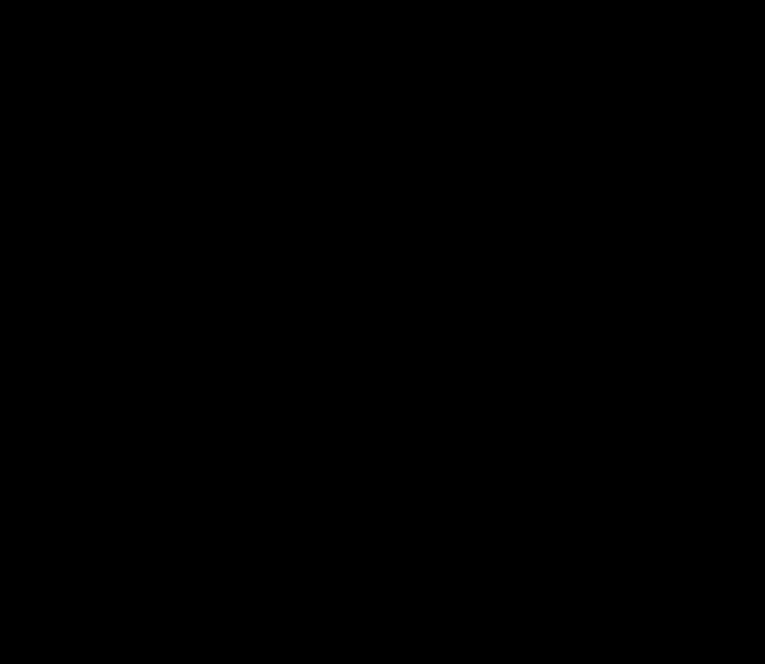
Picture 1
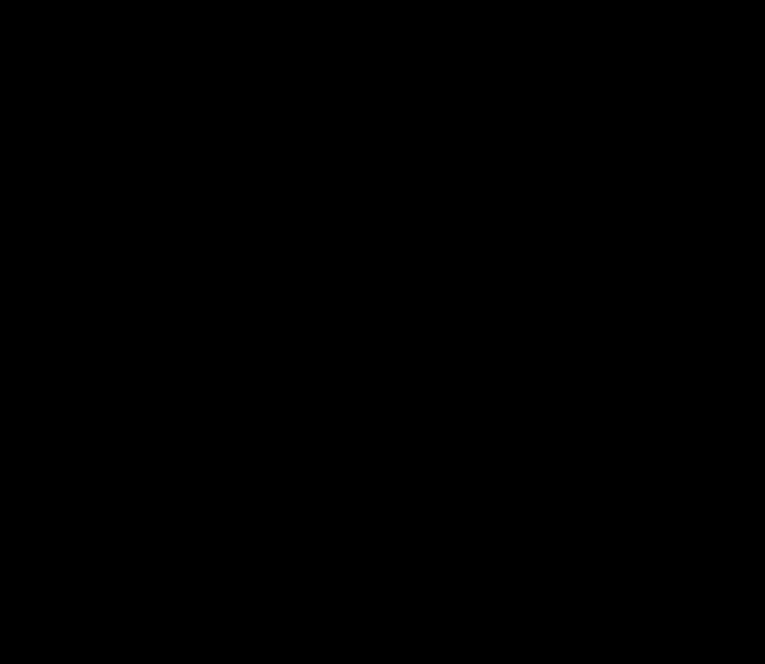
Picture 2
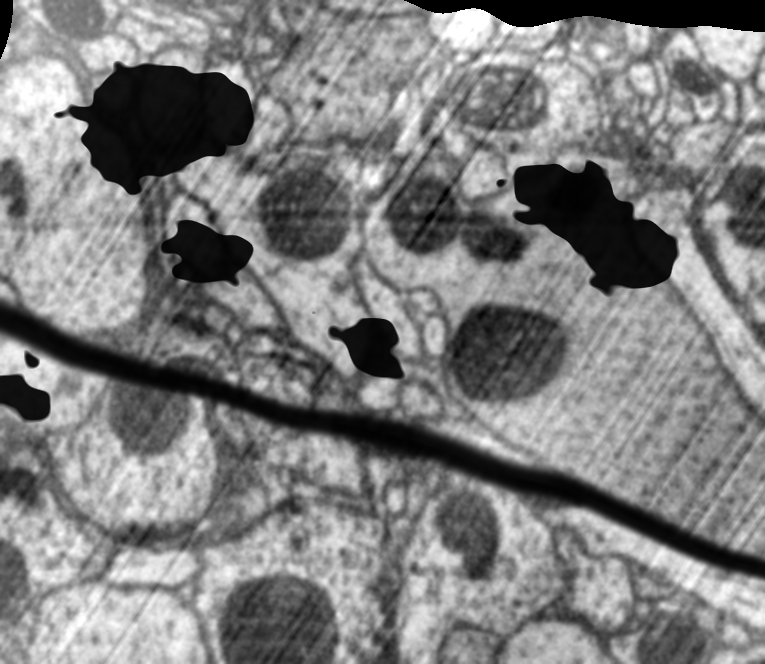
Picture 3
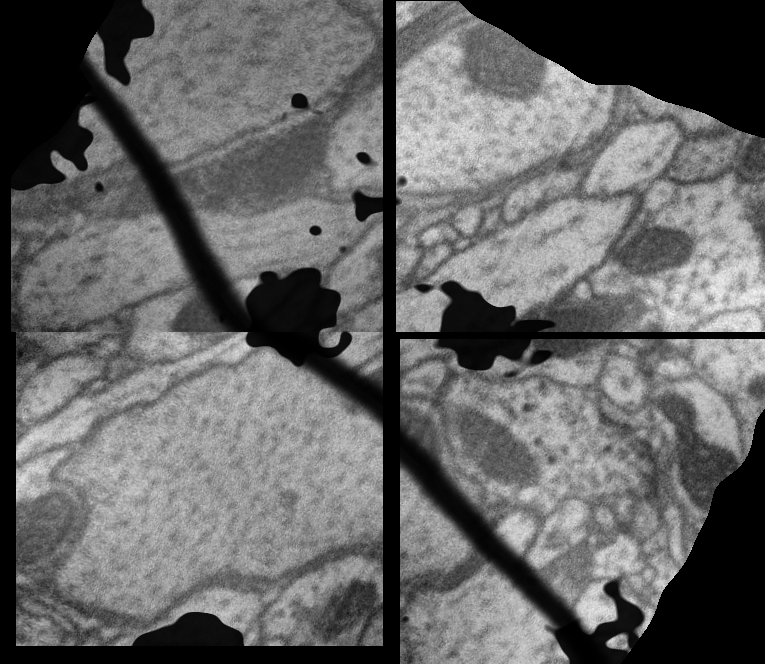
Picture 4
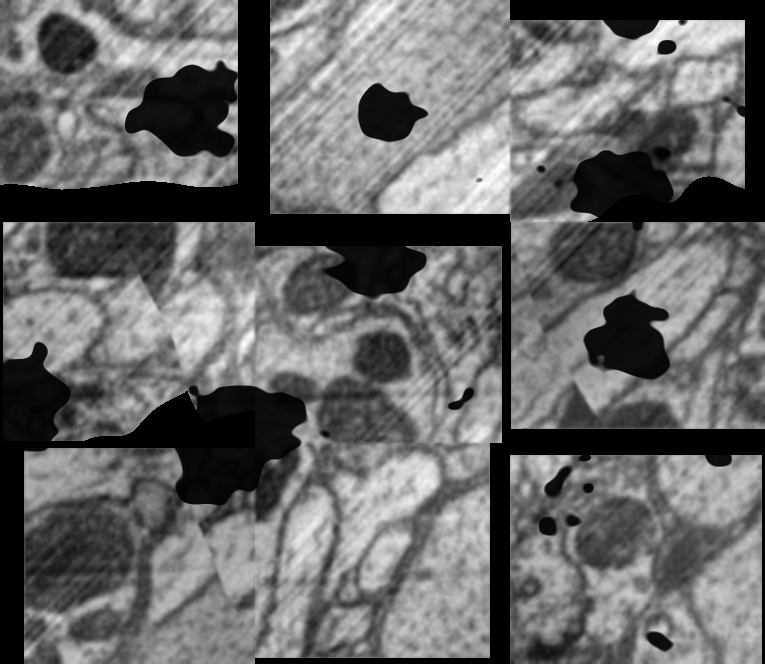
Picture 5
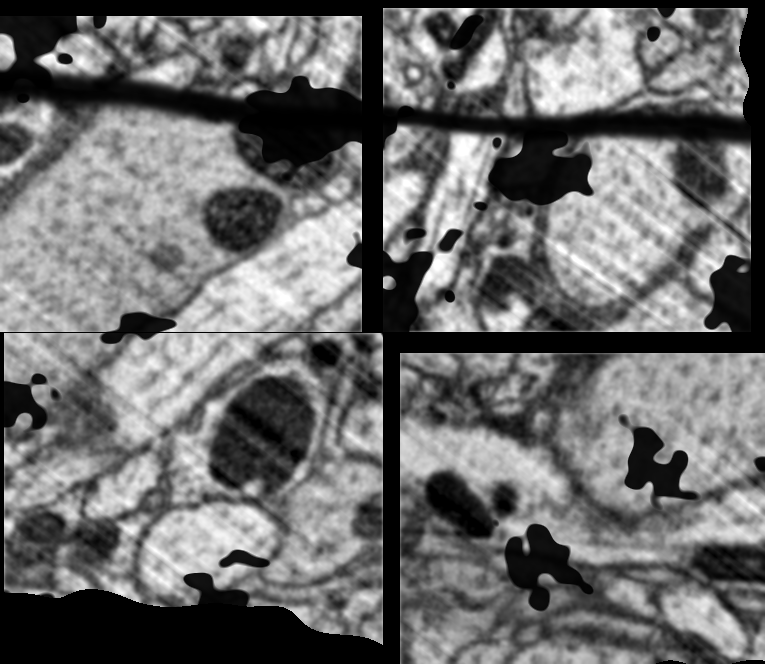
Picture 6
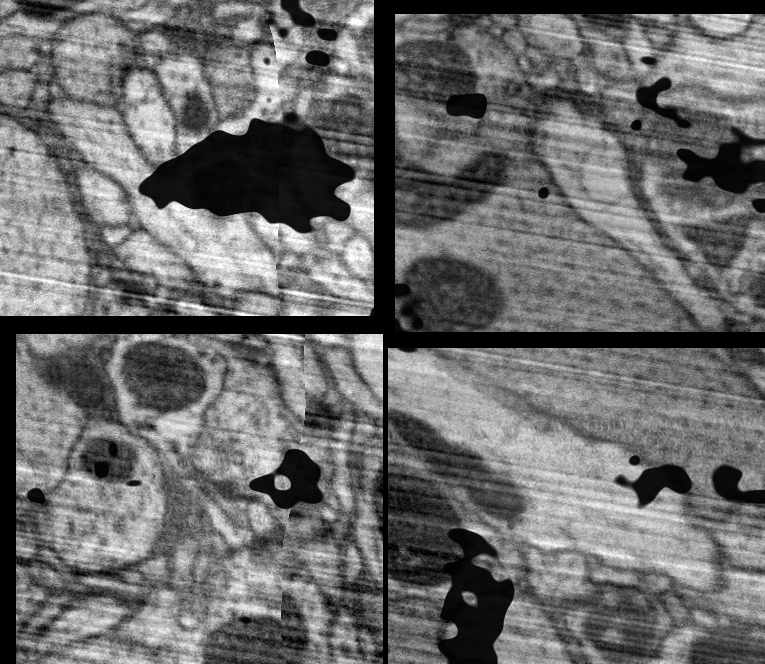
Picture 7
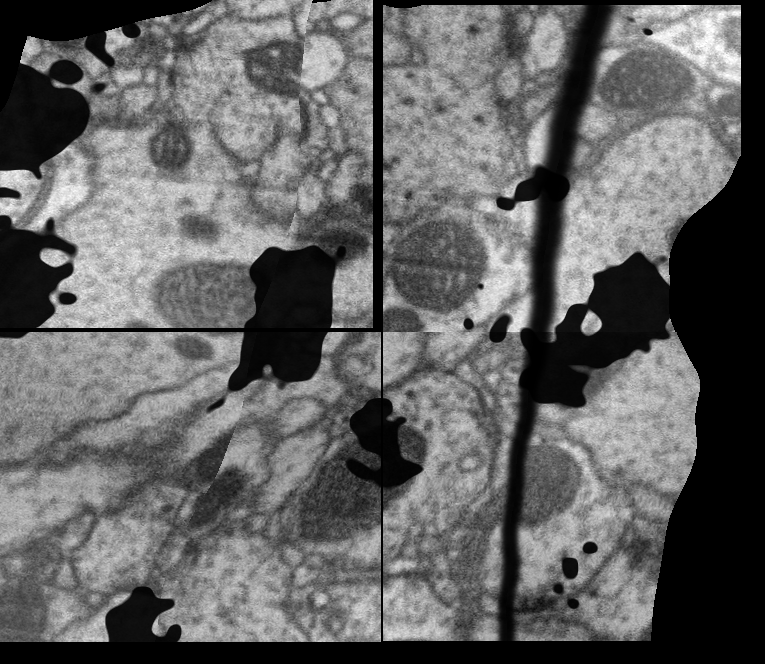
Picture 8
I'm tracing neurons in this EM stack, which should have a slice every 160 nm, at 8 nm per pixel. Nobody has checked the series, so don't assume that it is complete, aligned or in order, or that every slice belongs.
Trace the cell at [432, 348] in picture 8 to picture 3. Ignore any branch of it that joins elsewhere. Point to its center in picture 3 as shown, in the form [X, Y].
[237, 290]

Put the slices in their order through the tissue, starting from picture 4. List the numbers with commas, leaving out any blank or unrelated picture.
4, 6, 5, 7, 3, 8

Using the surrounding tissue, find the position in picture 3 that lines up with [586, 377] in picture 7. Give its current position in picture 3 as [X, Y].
[628, 441]

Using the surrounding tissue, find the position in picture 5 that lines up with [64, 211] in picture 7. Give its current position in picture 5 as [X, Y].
[406, 584]

